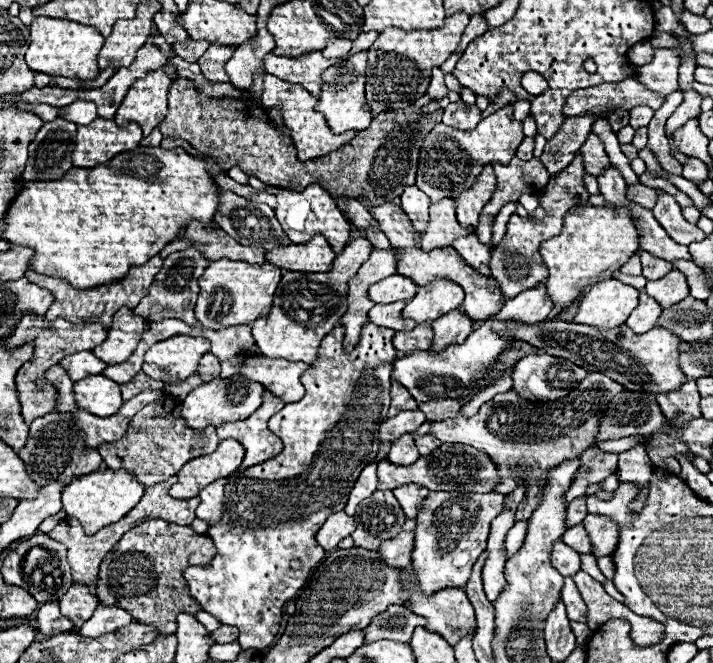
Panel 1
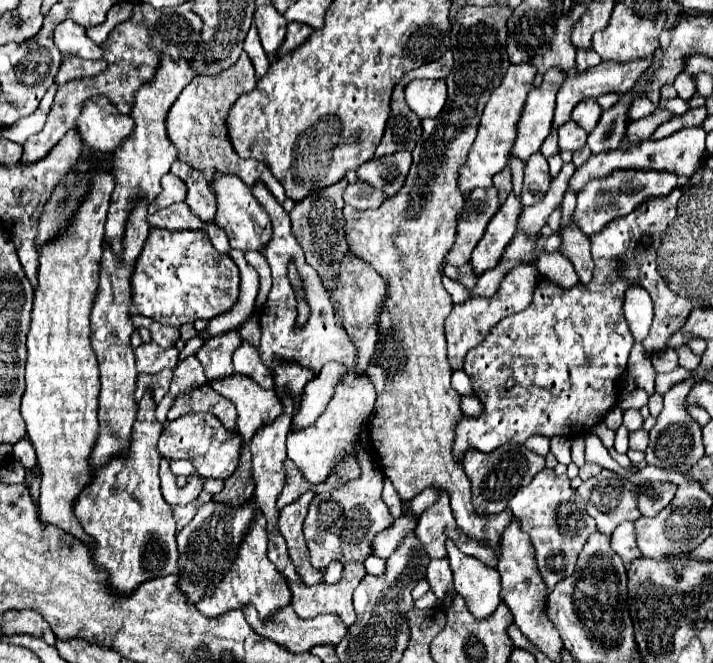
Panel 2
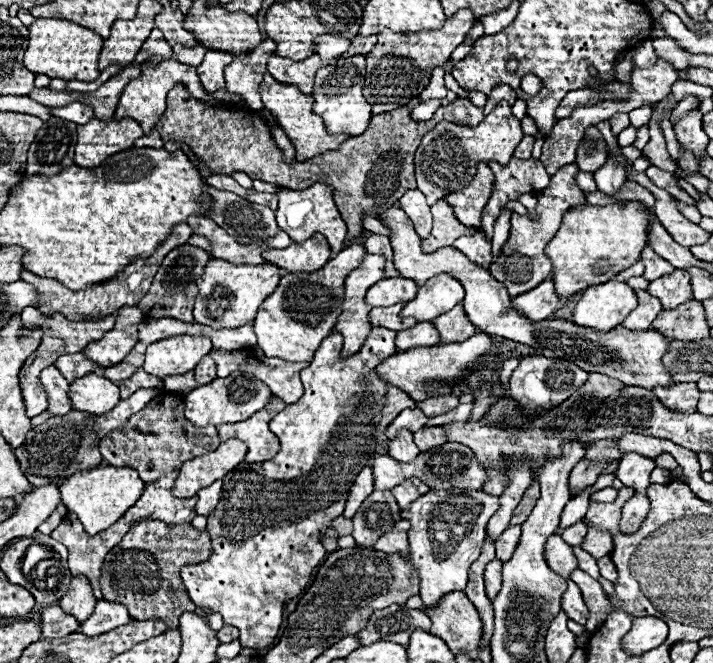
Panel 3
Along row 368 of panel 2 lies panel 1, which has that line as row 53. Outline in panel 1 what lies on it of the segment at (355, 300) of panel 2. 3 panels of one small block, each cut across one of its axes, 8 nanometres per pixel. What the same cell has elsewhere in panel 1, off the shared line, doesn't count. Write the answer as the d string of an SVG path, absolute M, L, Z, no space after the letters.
M358 52L348 60L342 60L322 72L322 88L320 88L316 110L324 114L332 132L336 134L350 132L350 130L360 132L370 126L372 114L364 96L364 82L366 82L366 52Z

